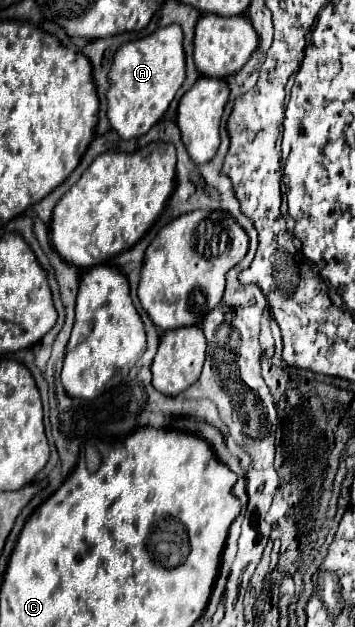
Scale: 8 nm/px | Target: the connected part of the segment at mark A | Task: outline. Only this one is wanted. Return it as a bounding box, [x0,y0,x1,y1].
[108,25,186,139]

